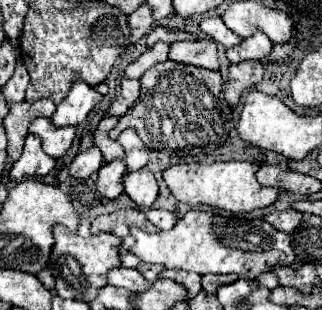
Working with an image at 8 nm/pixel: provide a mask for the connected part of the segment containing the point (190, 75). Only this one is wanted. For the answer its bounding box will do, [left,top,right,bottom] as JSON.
[110,60,232,158]

